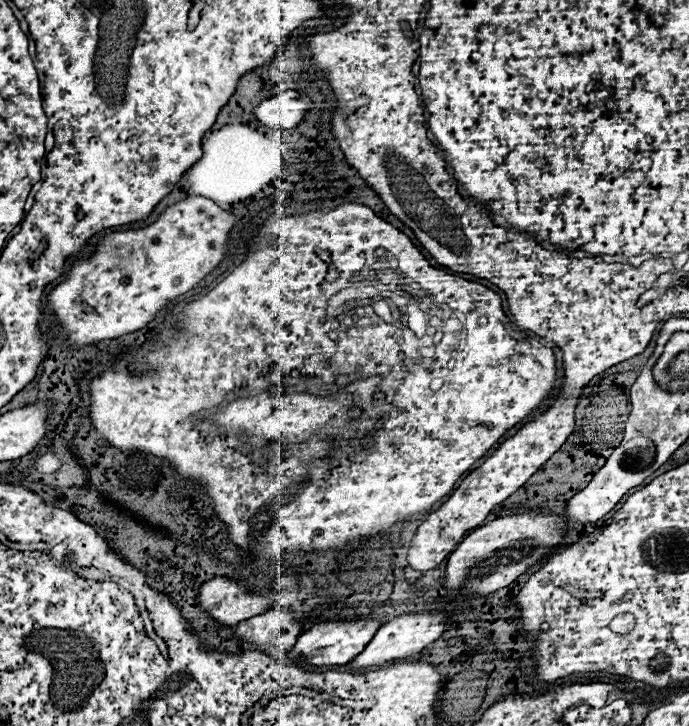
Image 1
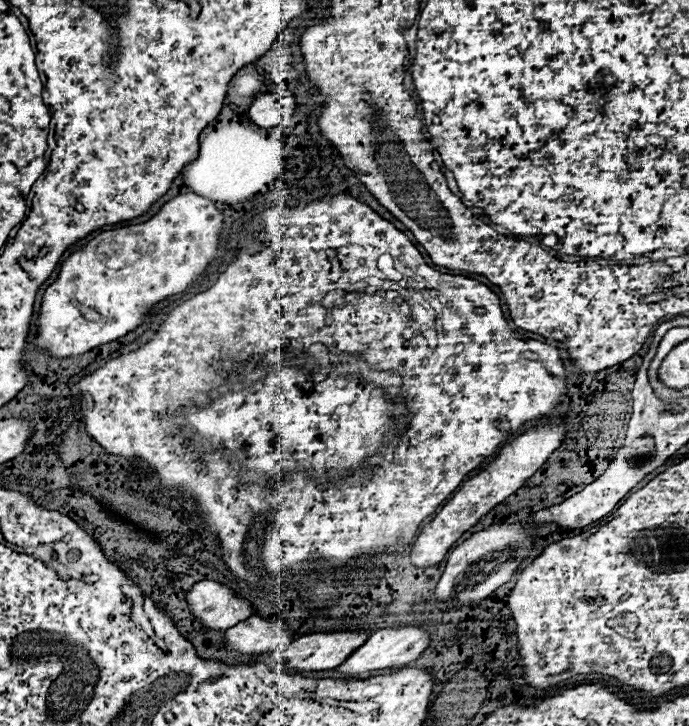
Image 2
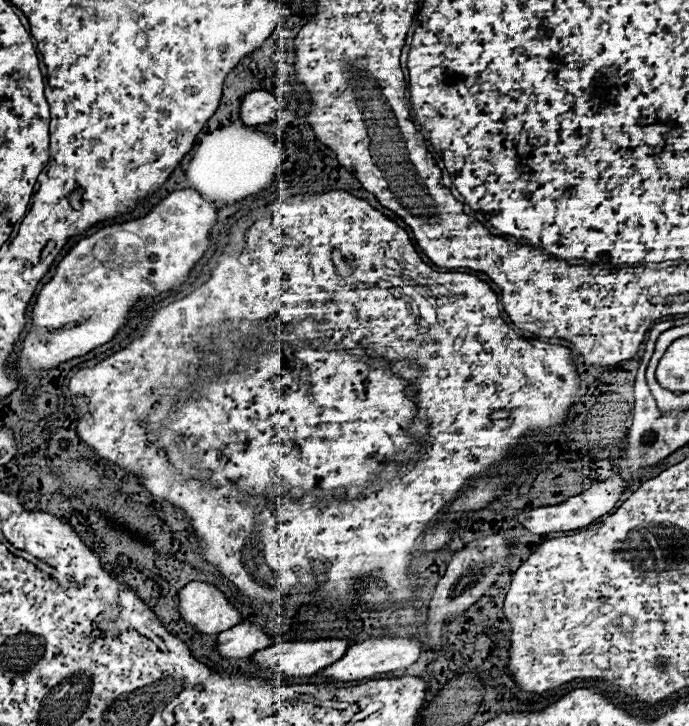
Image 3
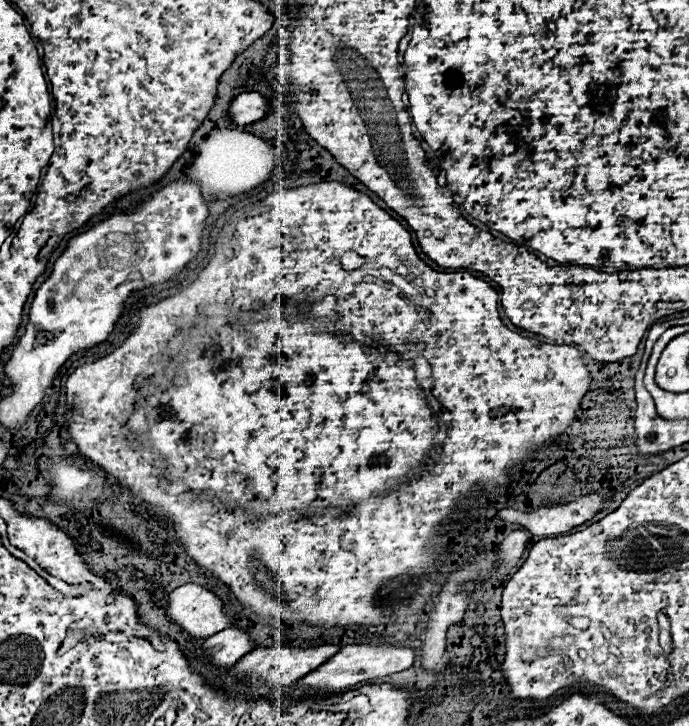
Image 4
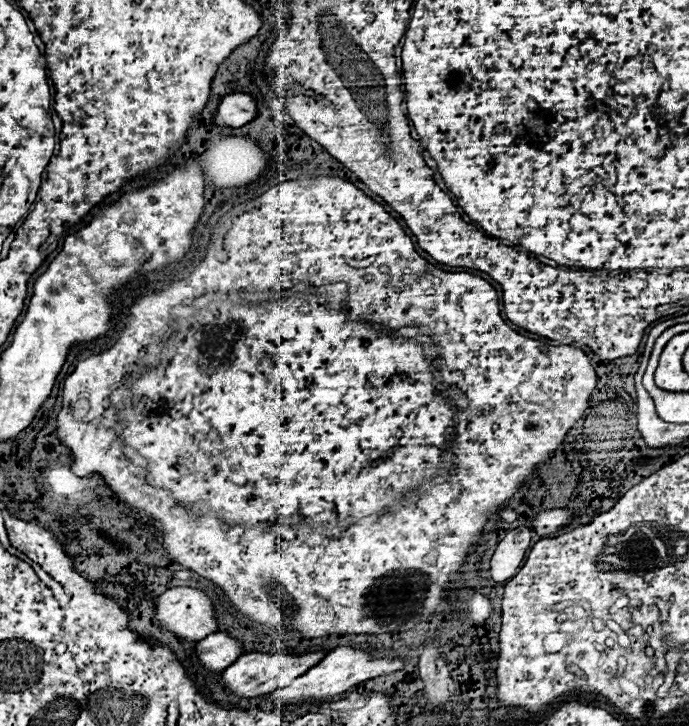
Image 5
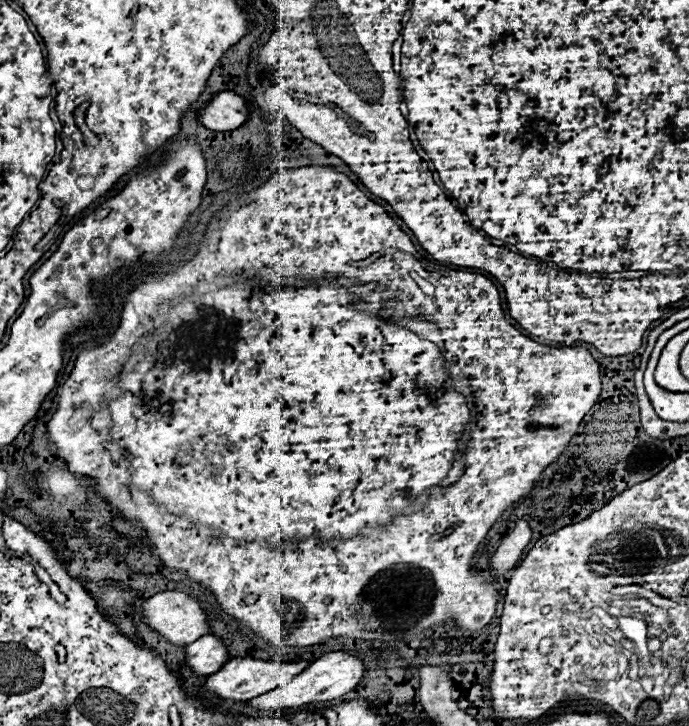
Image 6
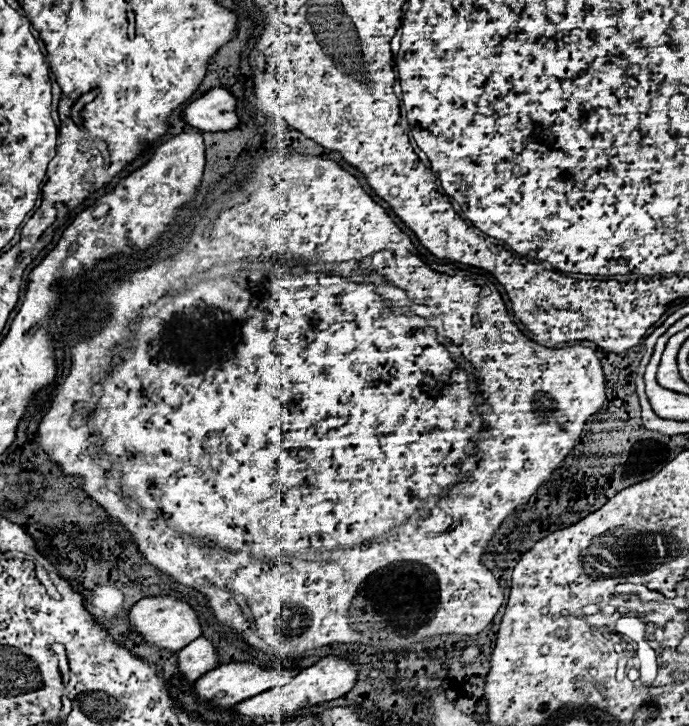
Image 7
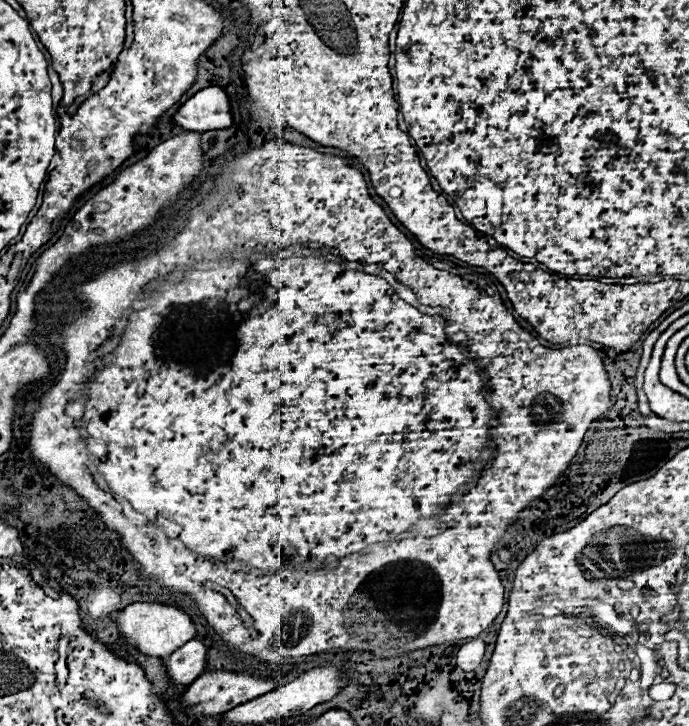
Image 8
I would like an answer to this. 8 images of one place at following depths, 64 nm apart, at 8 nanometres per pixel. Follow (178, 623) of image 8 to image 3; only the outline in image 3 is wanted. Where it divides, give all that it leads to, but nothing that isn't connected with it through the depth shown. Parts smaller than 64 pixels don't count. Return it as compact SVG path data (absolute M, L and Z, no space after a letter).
M190 582L178 592L180 618L200 634L220 634L240 622L240 614L224 594L204 582Z

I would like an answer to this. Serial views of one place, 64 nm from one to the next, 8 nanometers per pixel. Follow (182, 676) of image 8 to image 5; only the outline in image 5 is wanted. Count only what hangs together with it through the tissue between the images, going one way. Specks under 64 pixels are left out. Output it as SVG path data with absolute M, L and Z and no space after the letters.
M214 632L212 636L202 638L194 646L194 652L198 656L198 662L206 670L222 672L224 668L228 668L228 664L232 664L242 654L242 646L232 636Z

